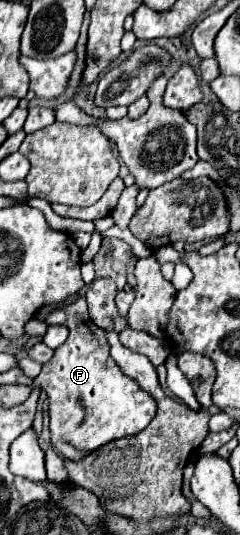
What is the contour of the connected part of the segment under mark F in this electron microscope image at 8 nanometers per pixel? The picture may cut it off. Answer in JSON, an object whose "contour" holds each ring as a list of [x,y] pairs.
{"contour":[[[79,297],[75,303],[55,309],[45,319],[47,325],[59,323],[69,327],[67,341],[55,349],[49,363],[35,377],[49,397],[51,443],[65,459],[81,459],[87,451],[143,431],[155,417],[155,399],[143,391],[131,377],[123,375],[115,359],[109,355],[105,331],[99,329],[87,315],[87,303]]]}

